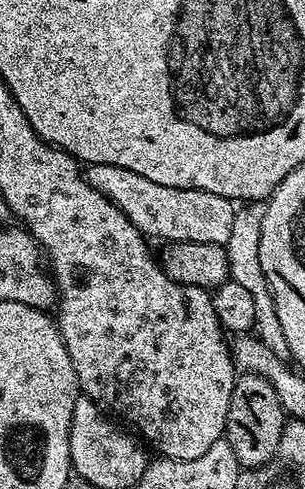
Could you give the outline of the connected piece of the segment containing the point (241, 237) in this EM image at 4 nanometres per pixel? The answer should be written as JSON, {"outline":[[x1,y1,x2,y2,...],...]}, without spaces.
{"outline":[[244,203,239,206,234,215,234,228,230,231,230,239,227,243,228,262,230,271,228,276,231,281,246,287,254,299,254,313,256,324,255,332,260,340,274,351,274,355,282,358,289,356,286,335,282,335,282,323,278,323,278,311,274,307,272,292,266,281,266,275,262,273,262,259,259,258,259,244,262,243,262,225,264,219,264,205,260,203]]}

